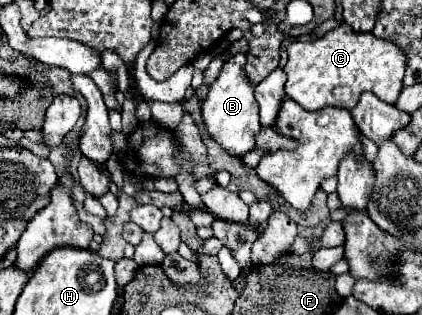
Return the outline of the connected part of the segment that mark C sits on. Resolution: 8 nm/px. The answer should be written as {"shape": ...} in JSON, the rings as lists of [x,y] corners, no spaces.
{"shape":[[[340,24],[338,28],[330,30],[326,36],[310,42],[292,42],[288,46],[288,62],[284,66],[284,72],[288,76],[286,80],[286,96],[298,102],[304,110],[320,110],[326,106],[340,106],[340,108],[354,108],[362,92],[372,92],[380,100],[394,104],[400,90],[402,90],[402,78],[406,70],[406,56],[404,52],[396,46],[390,44],[388,40],[380,40],[374,34],[356,34],[348,24]]]}

